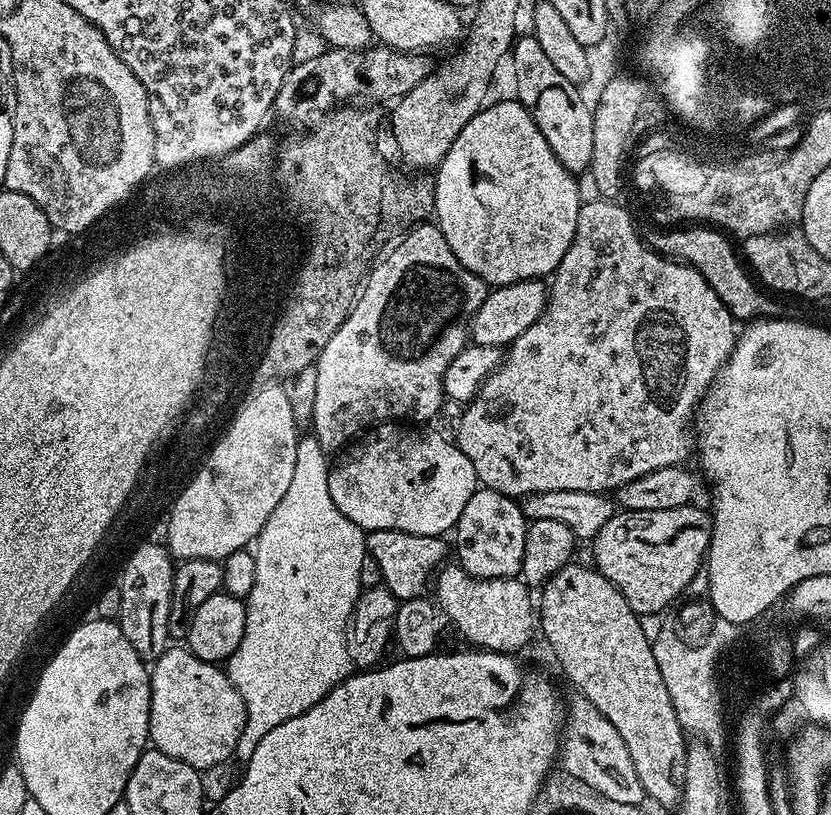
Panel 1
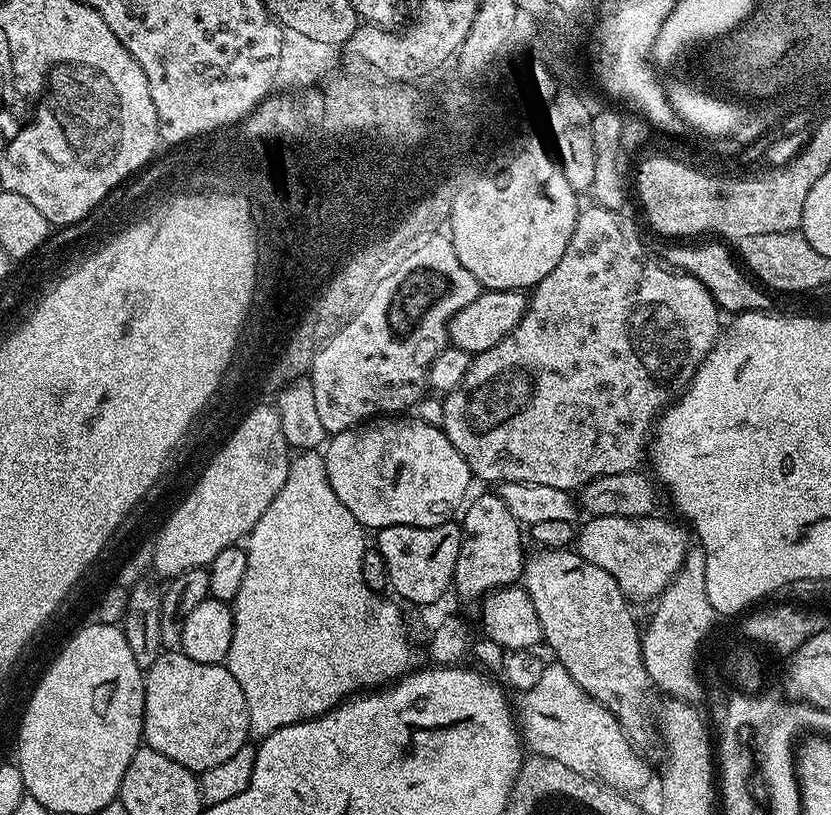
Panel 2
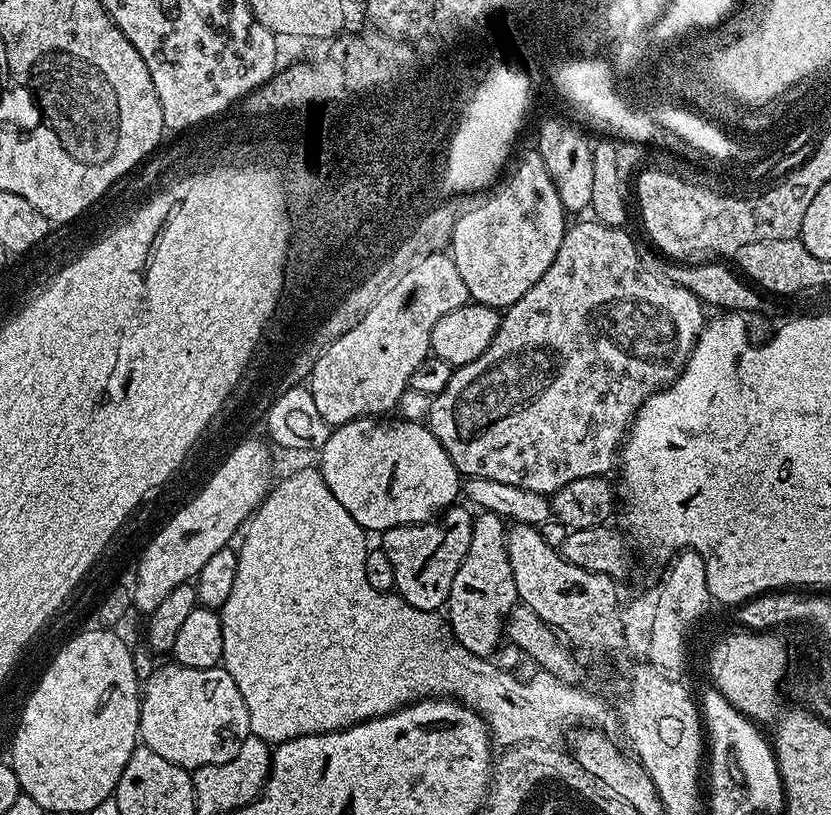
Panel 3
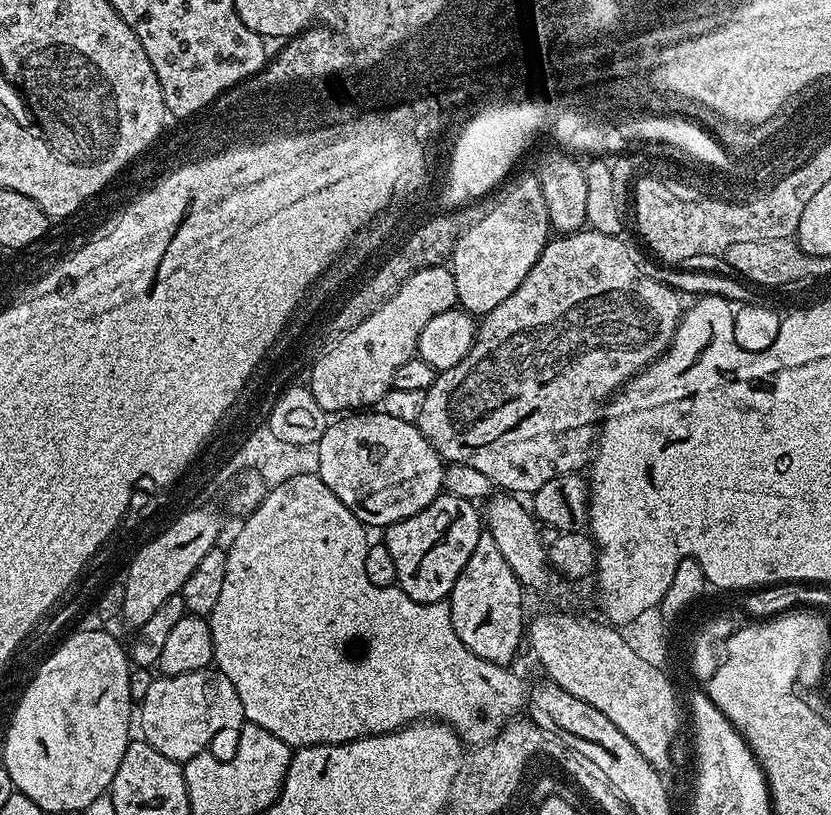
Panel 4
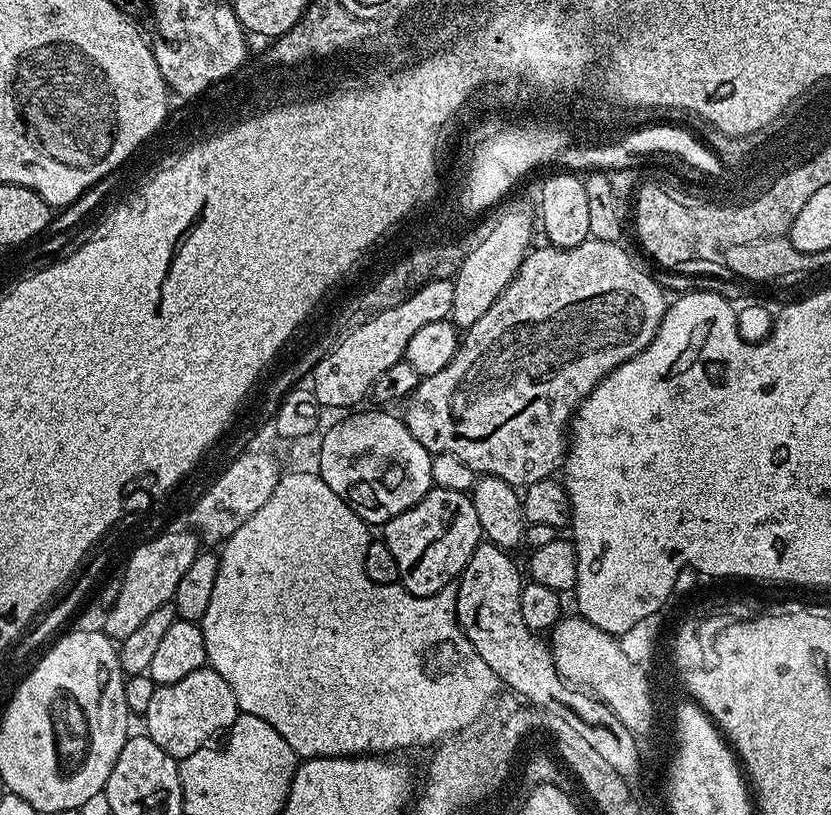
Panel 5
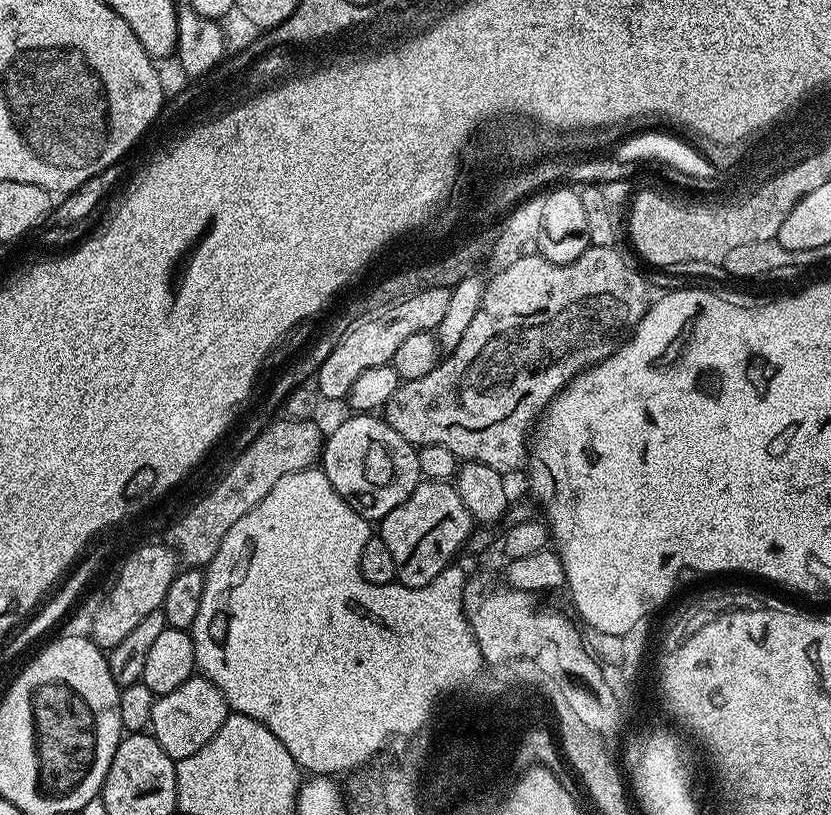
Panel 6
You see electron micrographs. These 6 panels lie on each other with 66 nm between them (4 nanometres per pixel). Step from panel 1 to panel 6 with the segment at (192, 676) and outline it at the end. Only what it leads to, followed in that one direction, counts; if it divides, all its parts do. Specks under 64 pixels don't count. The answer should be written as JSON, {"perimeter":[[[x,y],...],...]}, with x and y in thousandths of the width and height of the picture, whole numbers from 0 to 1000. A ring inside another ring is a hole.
{"perimeter":[[[232,829],[213,847],[189,855],[182,874],[181,896],[195,920],[211,935],[241,920],[262,898],[276,875],[273,859],[266,848],[249,831]]]}

